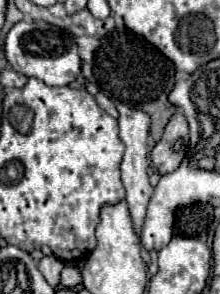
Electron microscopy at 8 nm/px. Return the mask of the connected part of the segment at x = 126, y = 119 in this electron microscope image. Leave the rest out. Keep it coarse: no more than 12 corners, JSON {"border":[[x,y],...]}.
{"border":[[115,102],[125,144],[121,182],[135,230],[153,192],[149,116]]}

